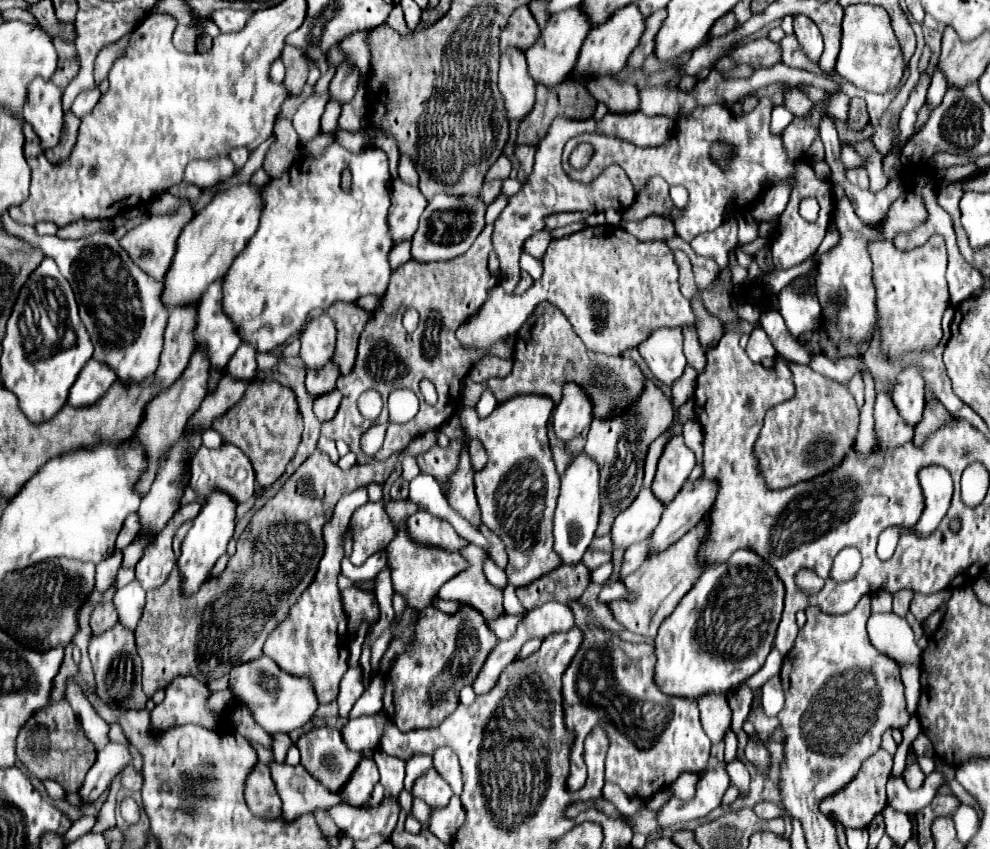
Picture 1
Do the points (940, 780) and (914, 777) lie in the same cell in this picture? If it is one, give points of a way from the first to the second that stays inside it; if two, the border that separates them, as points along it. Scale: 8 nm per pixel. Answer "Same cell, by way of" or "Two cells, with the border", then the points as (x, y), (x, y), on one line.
Two cells, with the border (902, 775), (905, 784), (907, 784), (910, 790), (919, 790), (922, 784), (924, 784), (926, 777)

